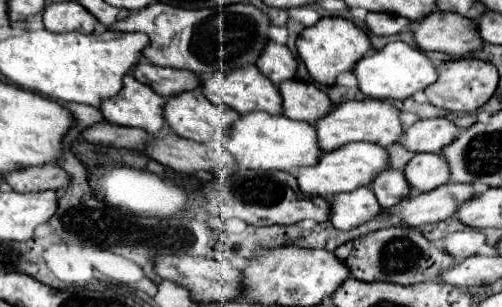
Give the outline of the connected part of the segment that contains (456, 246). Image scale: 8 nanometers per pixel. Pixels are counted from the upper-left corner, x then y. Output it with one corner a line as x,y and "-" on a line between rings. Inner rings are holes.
461,230
461,232
451,232
441,240
443,252
451,254
455,260
463,260
467,256
477,254
485,246
485,236
477,230

